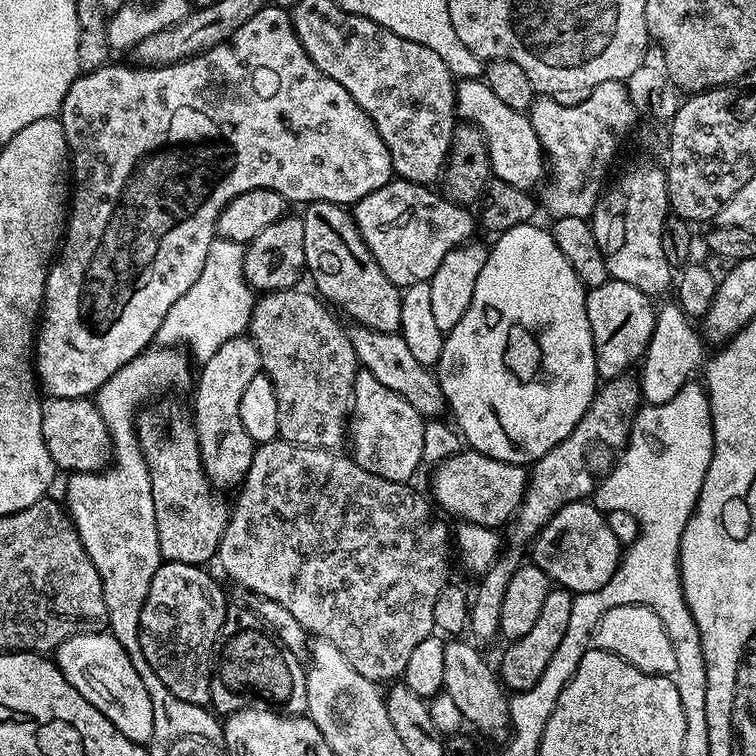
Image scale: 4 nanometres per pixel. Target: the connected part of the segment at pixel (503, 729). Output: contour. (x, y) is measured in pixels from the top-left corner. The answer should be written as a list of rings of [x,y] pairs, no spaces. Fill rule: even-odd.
[[[452,638],[444,645],[443,663],[444,682],[442,691],[450,694],[454,706],[464,715],[465,721],[473,724],[488,740],[509,739],[512,723],[508,710],[506,689],[498,679],[497,673],[480,657],[477,645],[464,638]],[[476,647],[476,648],[475,648]]]

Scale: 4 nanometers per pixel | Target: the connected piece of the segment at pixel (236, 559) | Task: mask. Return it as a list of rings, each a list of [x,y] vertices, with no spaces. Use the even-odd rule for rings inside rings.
[[[279,438],[259,445],[250,462],[248,475],[244,478],[244,496],[238,497],[236,504],[234,500],[231,505],[228,525],[220,543],[218,564],[224,567],[224,572],[233,580],[233,585],[247,588],[249,592],[257,592],[266,598],[274,598],[274,602],[290,610],[290,614],[294,614],[294,618],[302,622],[309,634],[336,646],[358,673],[375,682],[392,682],[403,677],[414,648],[427,636],[433,635],[434,602],[438,602],[438,594],[442,594],[442,590],[450,582],[448,559],[454,556],[454,540],[450,528],[448,532],[449,521],[437,515],[427,499],[424,501],[414,489],[407,488],[407,483],[378,478],[362,470],[362,466],[358,466],[351,455],[339,456],[340,454],[339,451],[326,448],[303,448]]]

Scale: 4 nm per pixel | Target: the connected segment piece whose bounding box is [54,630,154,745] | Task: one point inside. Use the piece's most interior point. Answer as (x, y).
(95, 663)

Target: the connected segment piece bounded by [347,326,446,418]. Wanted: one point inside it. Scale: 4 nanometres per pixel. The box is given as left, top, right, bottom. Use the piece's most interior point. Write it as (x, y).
(385, 354)

